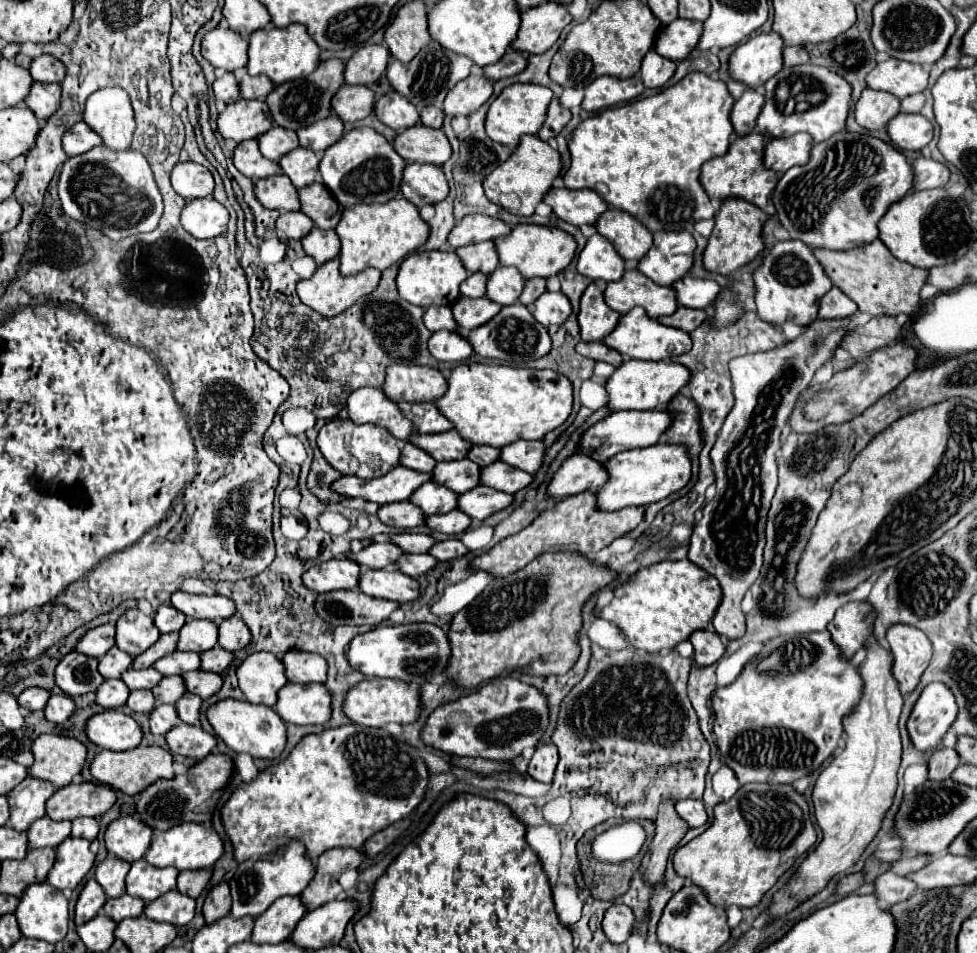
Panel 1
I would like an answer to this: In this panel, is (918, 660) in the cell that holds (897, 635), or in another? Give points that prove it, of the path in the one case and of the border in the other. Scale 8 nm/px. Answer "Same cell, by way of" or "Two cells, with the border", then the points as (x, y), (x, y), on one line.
Same cell, by way of (907, 663)

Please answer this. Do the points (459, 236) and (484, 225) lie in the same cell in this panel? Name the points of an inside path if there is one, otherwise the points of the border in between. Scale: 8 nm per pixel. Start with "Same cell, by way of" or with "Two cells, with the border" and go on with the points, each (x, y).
Same cell, by way of (472, 230)

